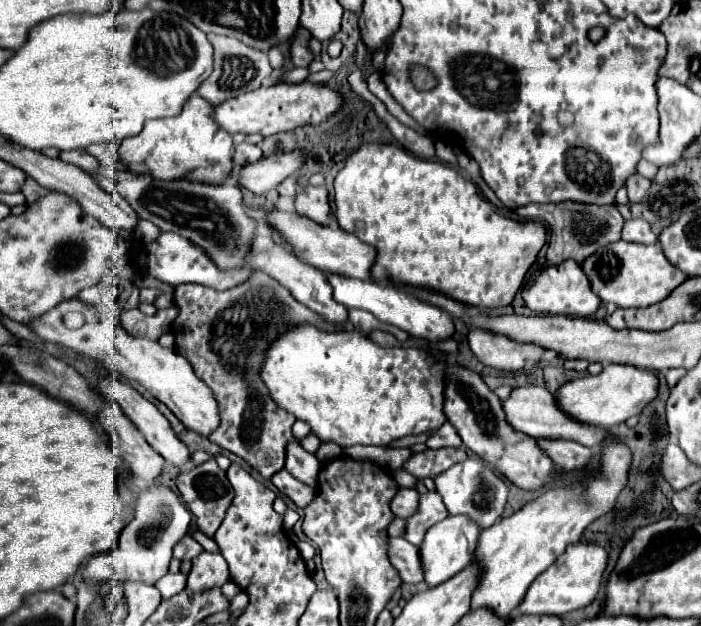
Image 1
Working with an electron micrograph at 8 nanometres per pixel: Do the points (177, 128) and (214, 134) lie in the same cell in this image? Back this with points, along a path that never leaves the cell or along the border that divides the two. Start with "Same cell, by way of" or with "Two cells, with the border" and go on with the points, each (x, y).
Same cell, by way of (188, 125), (204, 135)

